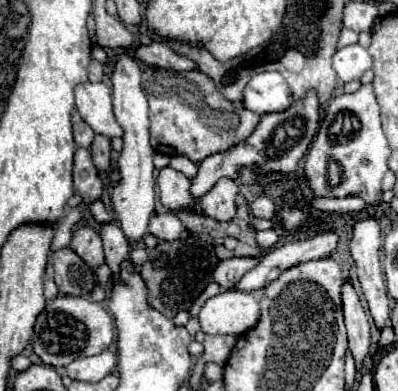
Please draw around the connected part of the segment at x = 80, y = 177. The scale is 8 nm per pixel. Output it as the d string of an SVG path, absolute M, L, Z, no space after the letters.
M79 147L75 153L75 167L73 167L73 185L83 195L83 201L89 203L93 199L101 197L103 183L99 179L99 173L93 165L93 155L89 149Z

